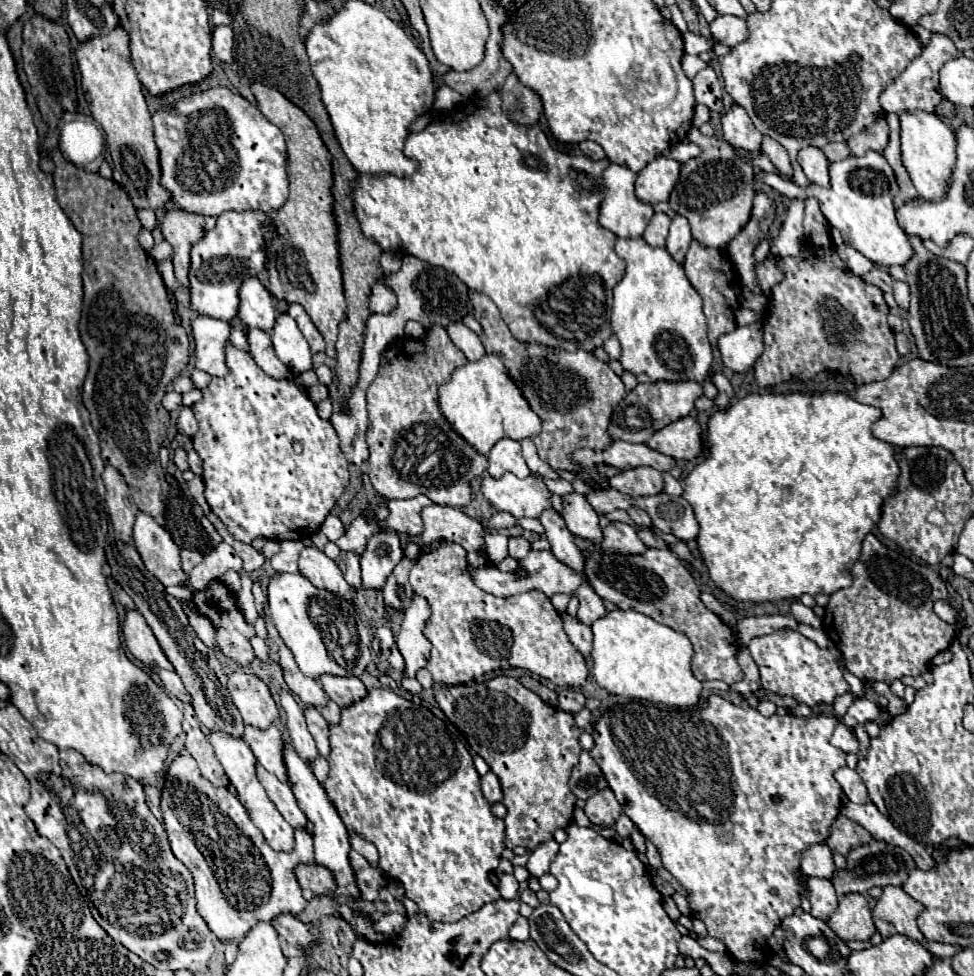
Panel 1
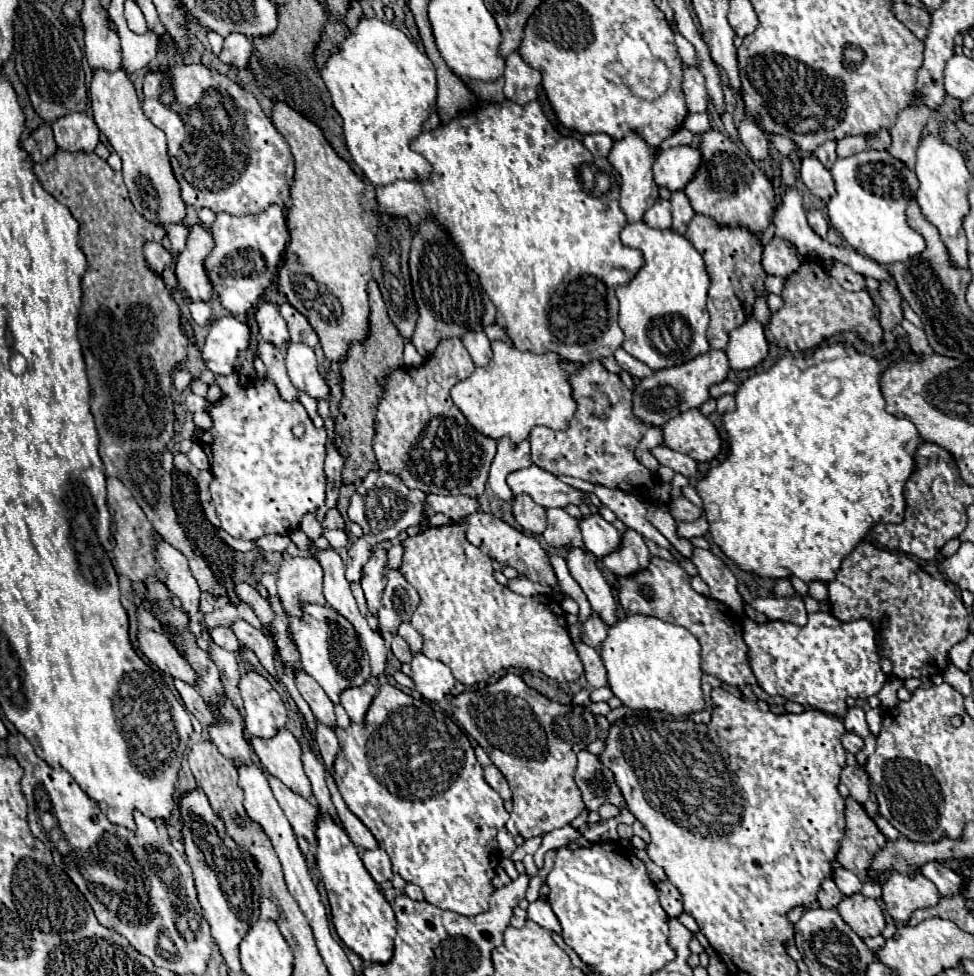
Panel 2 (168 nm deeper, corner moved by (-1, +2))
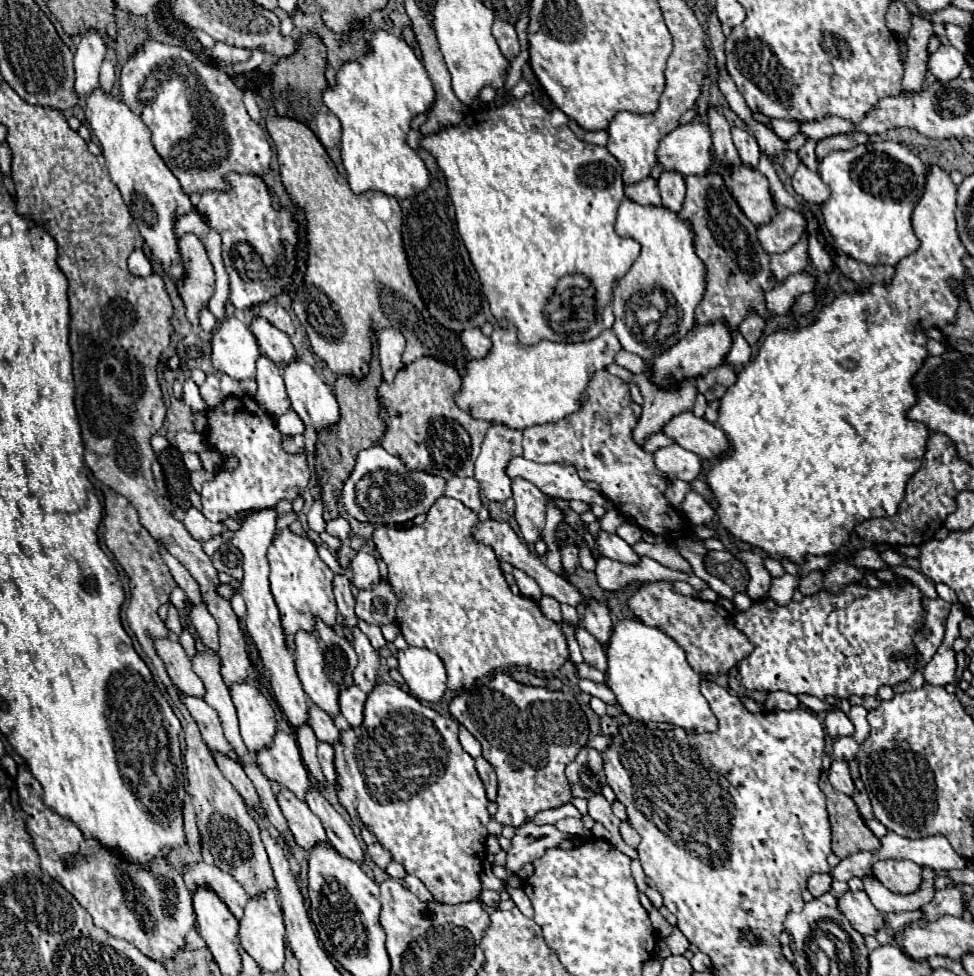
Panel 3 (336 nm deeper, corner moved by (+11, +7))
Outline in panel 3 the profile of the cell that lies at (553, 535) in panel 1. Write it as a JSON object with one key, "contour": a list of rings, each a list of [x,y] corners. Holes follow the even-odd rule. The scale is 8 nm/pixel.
{"contour":[[[590,599],[586,603],[584,619],[582,625],[606,647],[608,645],[608,635],[612,633],[612,619],[610,619],[610,609],[604,601]]]}

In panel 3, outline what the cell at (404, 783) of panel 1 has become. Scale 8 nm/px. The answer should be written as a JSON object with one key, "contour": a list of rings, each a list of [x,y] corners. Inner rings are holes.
{"contour":[[[378,683],[368,693],[364,723],[340,731],[340,739],[334,743],[336,795],[340,805],[350,813],[352,825],[366,827],[408,875],[418,877],[432,897],[446,905],[468,903],[480,897],[480,873],[482,861],[486,859],[488,837],[486,823],[490,821],[484,785],[474,769],[474,759],[458,741],[456,731],[460,725],[454,723],[454,719],[442,717],[434,709],[422,705],[398,685]]]}

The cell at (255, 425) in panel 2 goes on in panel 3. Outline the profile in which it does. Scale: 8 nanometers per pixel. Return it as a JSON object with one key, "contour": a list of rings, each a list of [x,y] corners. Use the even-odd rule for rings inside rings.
{"contour":[[[226,397],[220,405],[208,409],[206,417],[206,445],[210,449],[214,447],[222,459],[236,459],[238,465],[234,467],[234,471],[218,465],[216,477],[210,483],[204,483],[200,493],[204,517],[214,523],[224,523],[228,517],[242,521],[248,513],[272,509],[282,499],[294,503],[304,495],[310,481],[306,453],[292,455],[284,451],[282,441],[290,439],[290,435],[280,433],[272,415],[258,407],[252,397]]]}

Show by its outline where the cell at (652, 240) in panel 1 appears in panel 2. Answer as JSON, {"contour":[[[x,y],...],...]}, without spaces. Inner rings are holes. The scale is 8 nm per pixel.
{"contour":[[[658,198],[656,204],[652,204],[652,208],[648,208],[648,212],[644,212],[644,222],[652,228],[670,228],[672,226],[672,216],[670,216],[670,202]]]}

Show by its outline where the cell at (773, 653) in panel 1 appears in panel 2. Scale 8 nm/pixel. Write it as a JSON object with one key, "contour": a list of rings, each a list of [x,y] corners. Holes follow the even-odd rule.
{"contour":[[[830,612],[808,614],[806,626],[768,620],[758,624],[744,618],[744,640],[750,648],[752,672],[760,688],[770,696],[784,696],[804,708],[816,708],[842,718],[846,698],[866,700],[878,694],[888,680],[880,668],[874,624],[866,618],[840,622]]]}

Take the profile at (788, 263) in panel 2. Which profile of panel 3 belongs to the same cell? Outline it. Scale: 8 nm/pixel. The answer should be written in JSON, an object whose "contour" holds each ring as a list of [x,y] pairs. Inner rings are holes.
{"contour":[[[780,209],[770,223],[758,227],[758,241],[768,255],[786,253],[794,243],[798,243],[804,231],[806,219],[800,213],[792,209]]]}

